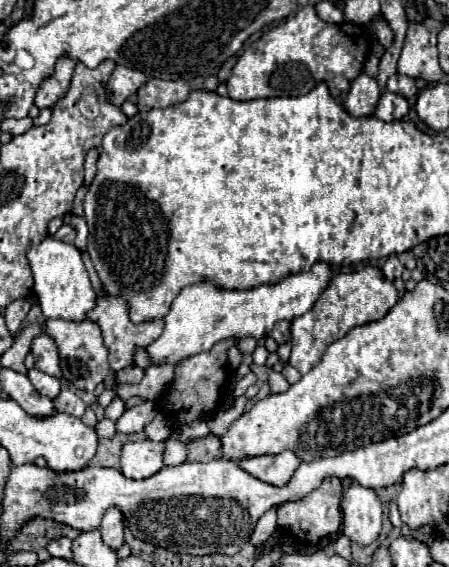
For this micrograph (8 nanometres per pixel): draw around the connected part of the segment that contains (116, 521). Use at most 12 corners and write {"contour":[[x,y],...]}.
{"contour":[[110,507],[100,525],[108,547],[124,543],[124,513]]}

